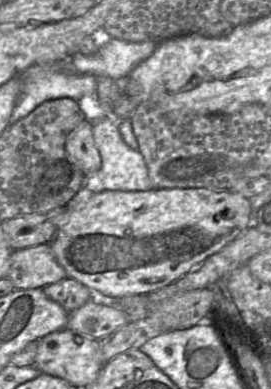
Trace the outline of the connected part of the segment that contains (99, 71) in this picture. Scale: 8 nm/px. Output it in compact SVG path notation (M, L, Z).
M105 36L94 54L76 52L70 59L77 73L119 79L128 76L139 63L150 57L156 46L152 41L128 42Z

